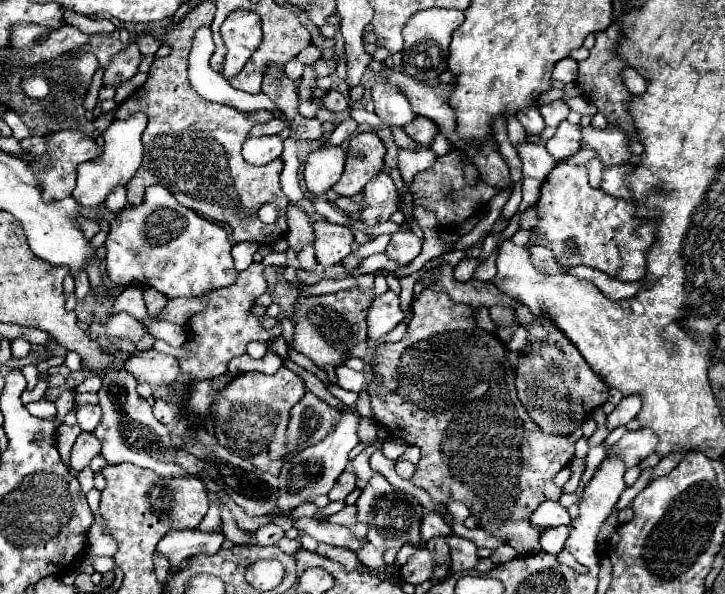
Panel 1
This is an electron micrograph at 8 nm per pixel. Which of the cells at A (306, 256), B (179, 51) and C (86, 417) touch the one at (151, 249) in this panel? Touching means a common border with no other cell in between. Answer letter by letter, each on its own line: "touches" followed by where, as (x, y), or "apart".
A: apart
B: touches (170, 194)
C: apart

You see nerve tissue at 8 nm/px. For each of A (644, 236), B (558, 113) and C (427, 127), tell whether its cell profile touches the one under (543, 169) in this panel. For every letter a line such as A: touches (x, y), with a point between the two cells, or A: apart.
A: touches (550, 171)
B: apart
C: apart

